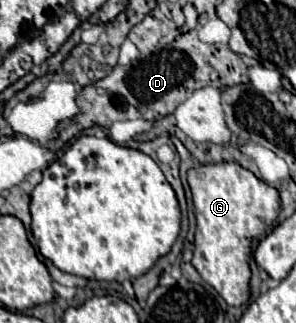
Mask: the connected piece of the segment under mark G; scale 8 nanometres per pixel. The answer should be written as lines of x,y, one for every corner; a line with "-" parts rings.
235,162
201,164
187,172
187,180
197,214
193,266
229,306
241,306
251,298
251,242
269,230
267,224
277,220
279,192

